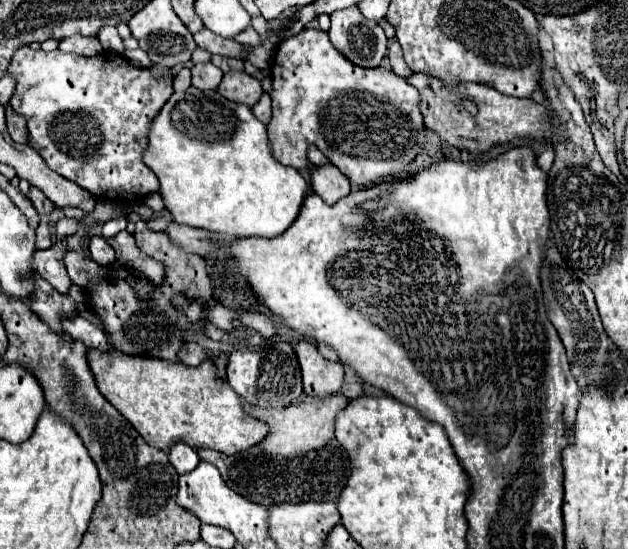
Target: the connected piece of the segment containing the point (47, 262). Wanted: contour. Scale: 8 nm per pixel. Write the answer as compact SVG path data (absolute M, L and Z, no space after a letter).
M55 244L47 250L37 250L33 256L33 268L35 272L45 278L53 288L57 288L61 294L67 294L71 286L71 278L65 272L63 254L67 252L65 244Z

